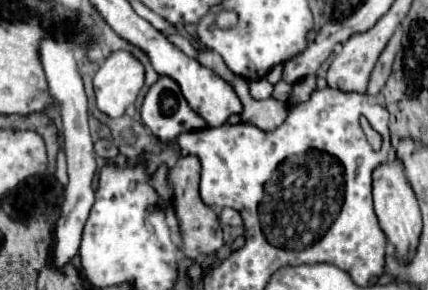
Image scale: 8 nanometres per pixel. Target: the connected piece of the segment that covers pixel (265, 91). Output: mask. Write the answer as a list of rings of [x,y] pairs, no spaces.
[[[261,78],[261,80],[255,80],[255,82],[249,84],[249,92],[251,92],[251,96],[253,96],[255,100],[265,100],[265,98],[271,96],[273,86],[271,86],[265,78]]]

